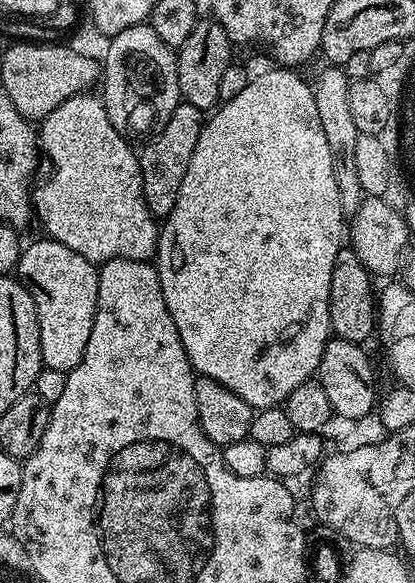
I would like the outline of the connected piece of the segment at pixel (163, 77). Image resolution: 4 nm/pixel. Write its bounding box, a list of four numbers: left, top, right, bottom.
[100,23,180,137]

